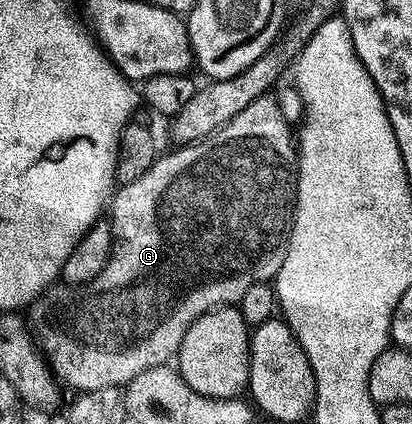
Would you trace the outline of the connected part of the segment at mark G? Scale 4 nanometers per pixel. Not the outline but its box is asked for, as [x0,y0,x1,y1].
[27,95,299,393]

